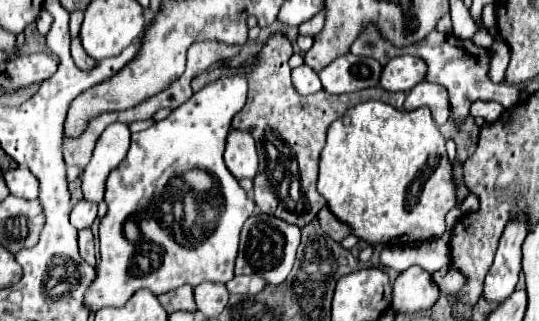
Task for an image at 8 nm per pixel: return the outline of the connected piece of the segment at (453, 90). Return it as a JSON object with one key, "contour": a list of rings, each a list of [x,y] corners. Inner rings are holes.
{"contour":[[[431,31],[425,39],[417,41],[413,45],[413,53],[421,57],[427,63],[427,81],[439,83],[449,91],[451,111],[453,111],[453,123],[455,127],[461,125],[469,117],[469,107],[475,99],[489,99],[501,103],[505,109],[511,109],[519,103],[521,87],[499,83],[495,85],[489,79],[489,49],[473,45],[473,41],[459,41],[455,35],[443,35],[439,31]]]}

